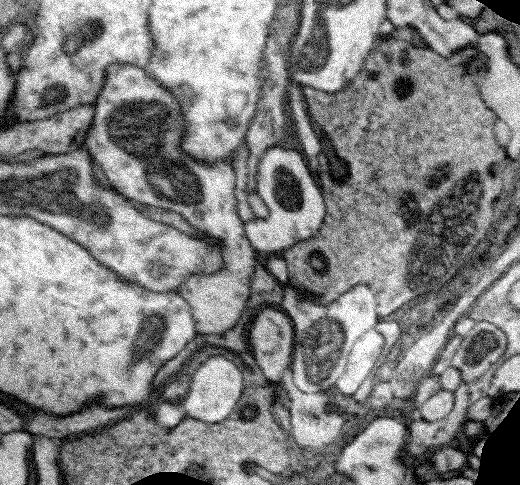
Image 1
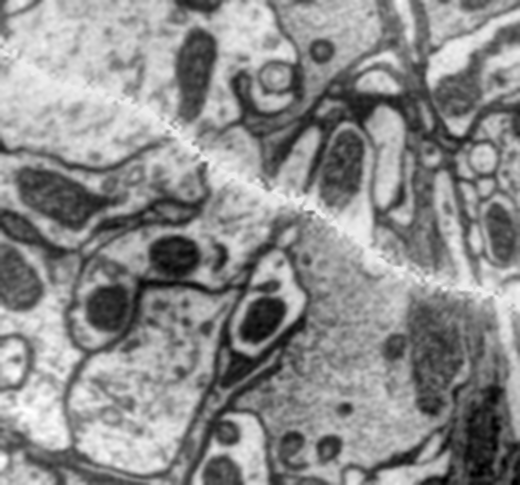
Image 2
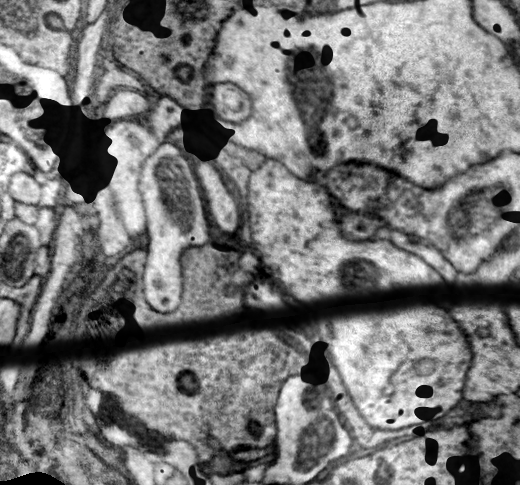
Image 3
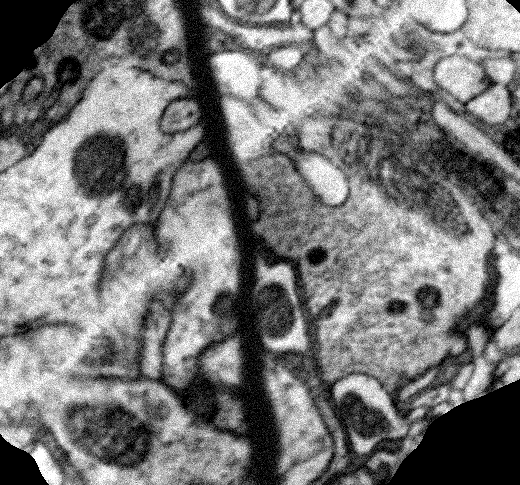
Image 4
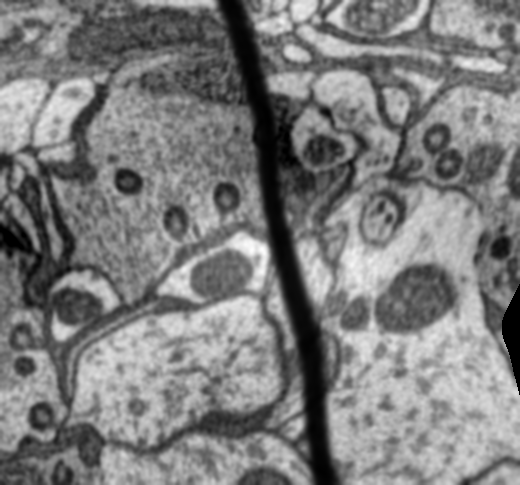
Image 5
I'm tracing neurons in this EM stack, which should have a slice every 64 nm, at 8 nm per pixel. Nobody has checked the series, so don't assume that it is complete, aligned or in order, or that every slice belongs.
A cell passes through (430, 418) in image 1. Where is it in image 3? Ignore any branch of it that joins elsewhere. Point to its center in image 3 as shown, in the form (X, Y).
(23, 188)

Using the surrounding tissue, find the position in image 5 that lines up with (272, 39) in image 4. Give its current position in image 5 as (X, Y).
(319, 45)

